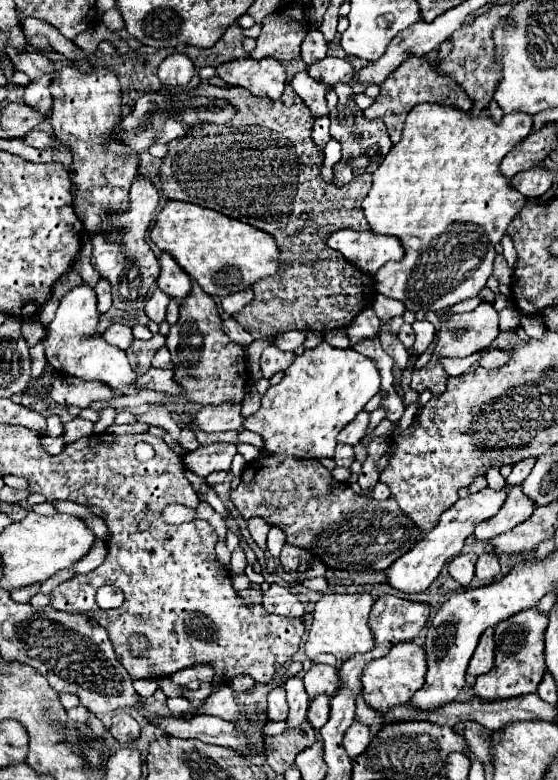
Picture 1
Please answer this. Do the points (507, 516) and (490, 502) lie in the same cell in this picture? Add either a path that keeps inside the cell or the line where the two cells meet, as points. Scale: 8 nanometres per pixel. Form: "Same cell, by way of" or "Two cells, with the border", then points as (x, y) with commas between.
Two cells, with the border (473, 534), (478, 523), (486, 521), (486, 519), (490, 519), (490, 517), (498, 513), (506, 500), (510, 487)

